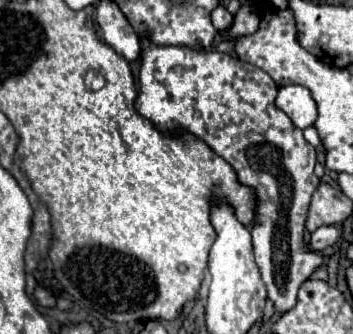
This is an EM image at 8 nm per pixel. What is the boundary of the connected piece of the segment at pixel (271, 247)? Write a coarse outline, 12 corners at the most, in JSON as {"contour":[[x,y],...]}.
{"contour":[[141,36],[135,108],[201,138],[255,192],[277,312],[303,244],[315,148],[261,68]]}

